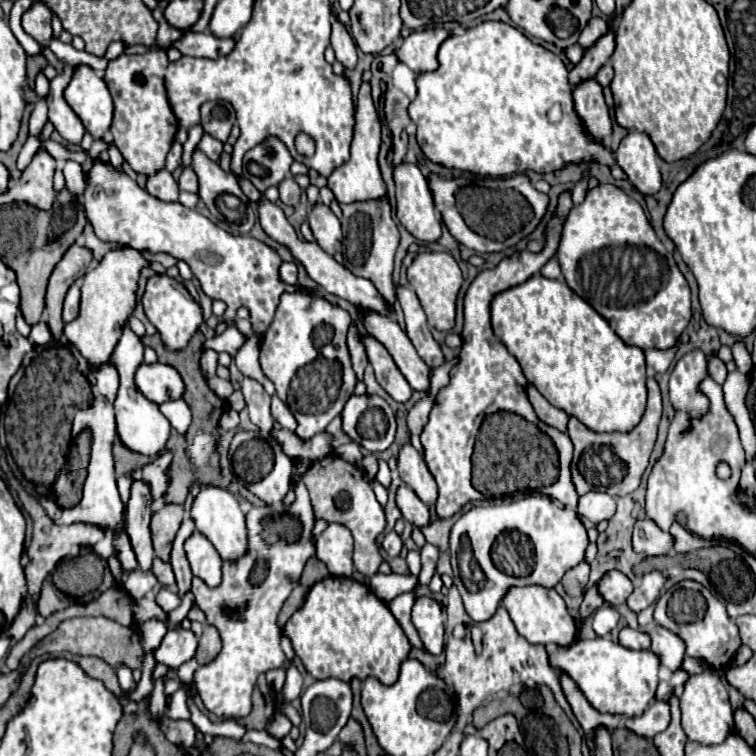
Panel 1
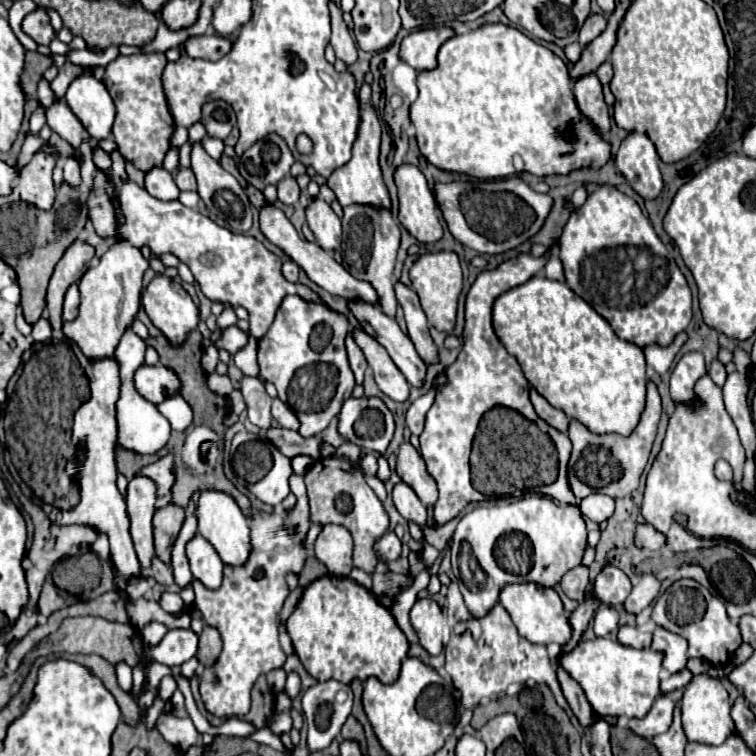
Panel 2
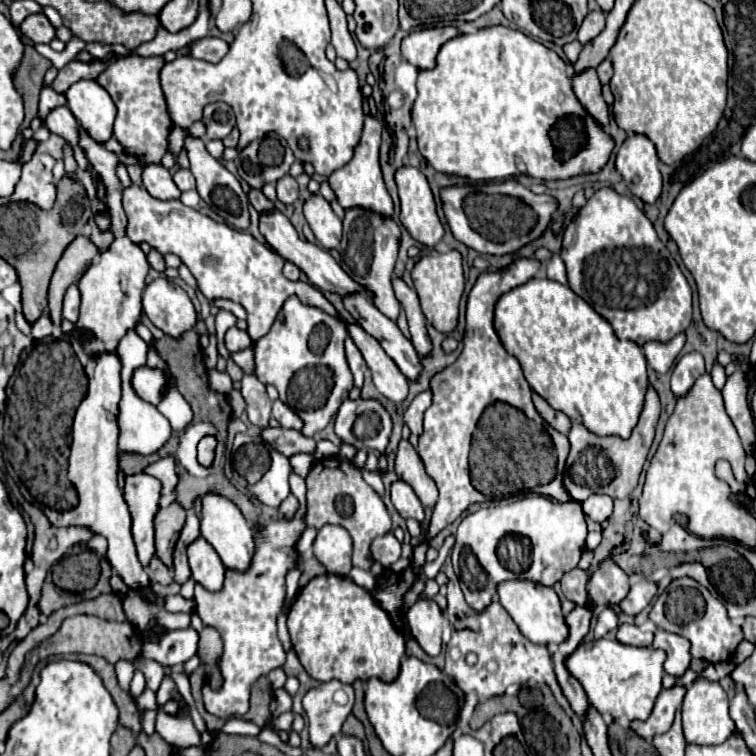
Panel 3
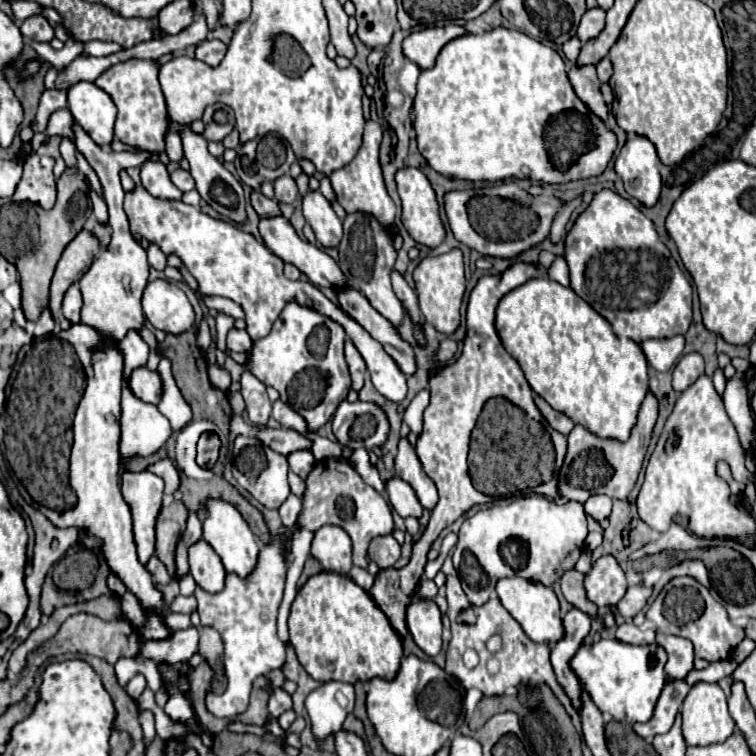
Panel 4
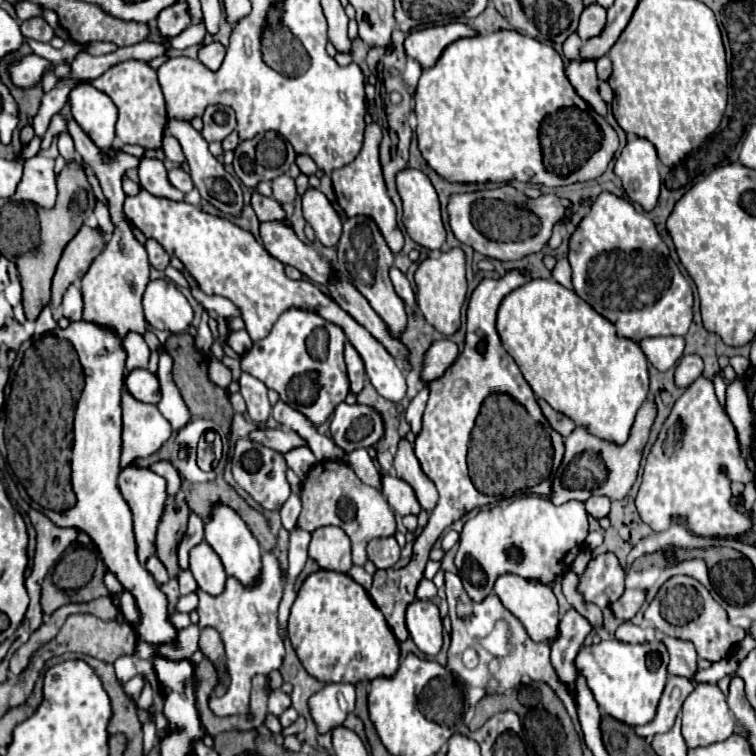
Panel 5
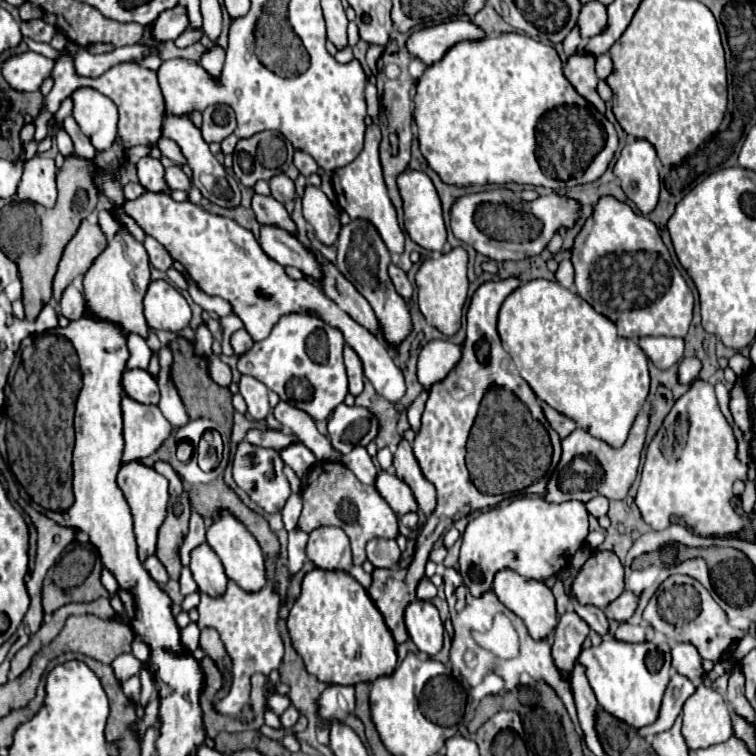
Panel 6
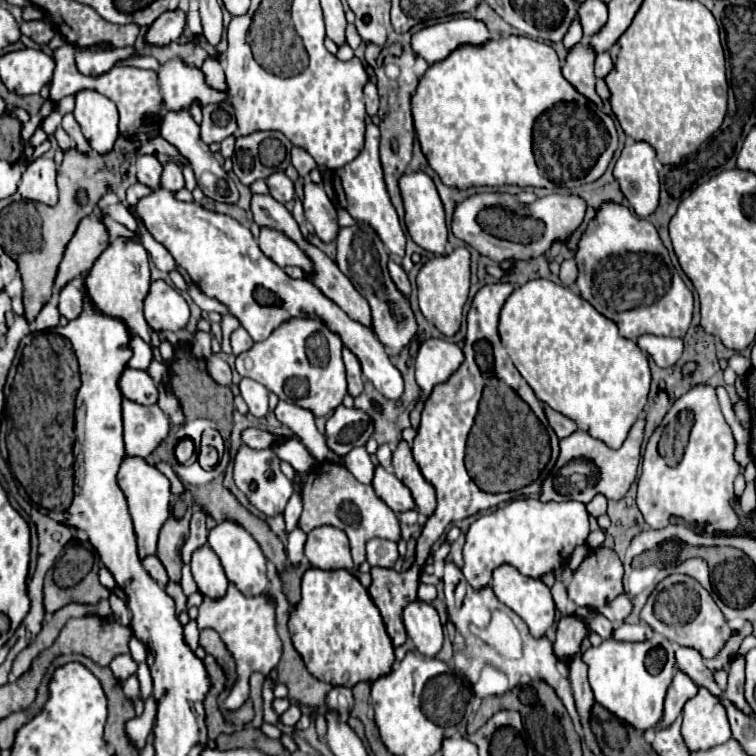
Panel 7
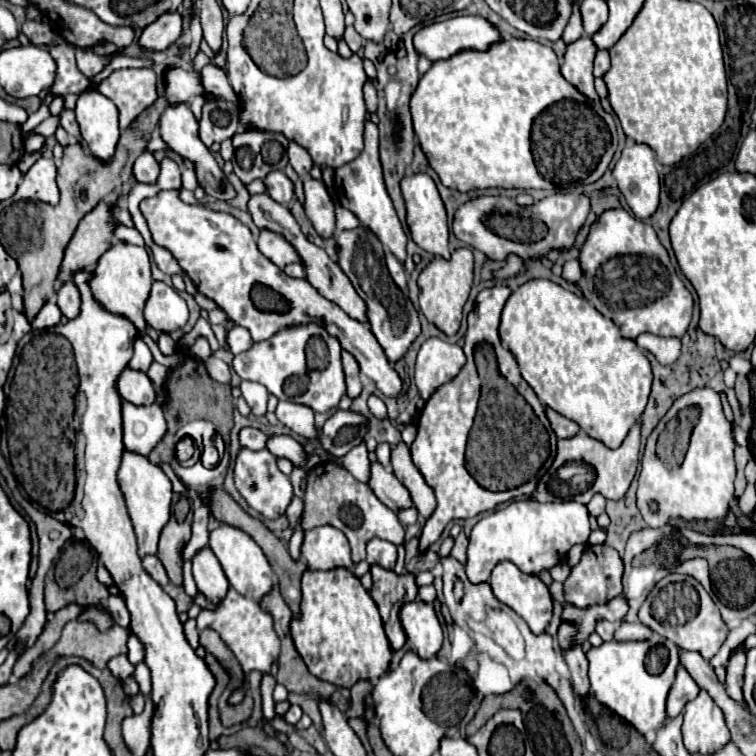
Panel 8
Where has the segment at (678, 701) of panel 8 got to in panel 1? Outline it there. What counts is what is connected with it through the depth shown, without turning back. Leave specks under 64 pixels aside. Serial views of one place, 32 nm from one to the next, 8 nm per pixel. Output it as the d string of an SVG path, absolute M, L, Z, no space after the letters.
M654 700L642 716L628 718L626 728L634 730L638 736L654 738L658 732L664 732L664 728L668 728L668 720L670 720L668 700Z

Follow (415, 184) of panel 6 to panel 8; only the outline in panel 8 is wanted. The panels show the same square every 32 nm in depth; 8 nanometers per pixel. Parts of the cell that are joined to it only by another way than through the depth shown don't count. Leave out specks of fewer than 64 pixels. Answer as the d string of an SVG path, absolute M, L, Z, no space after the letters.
M414 174L414 176L406 176L402 180L402 196L406 202L406 222L412 234L412 240L424 248L426 252L440 256L440 258L450 258L450 250L448 250L448 216L446 216L446 208L444 202L440 198L440 192L434 184L434 180L428 174Z

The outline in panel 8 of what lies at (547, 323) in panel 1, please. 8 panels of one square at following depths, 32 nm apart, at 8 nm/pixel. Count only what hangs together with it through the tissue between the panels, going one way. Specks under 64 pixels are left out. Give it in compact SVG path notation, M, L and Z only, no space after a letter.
M530 280L522 284L510 294L502 310L500 338L504 348L514 354L522 378L530 384L542 404L574 420L584 434L600 440L604 446L618 448L632 424L644 414L653 379L646 354L634 340L620 336L620 330L612 320L602 316L592 304L588 304L588 300L574 292L564 290L550 280Z

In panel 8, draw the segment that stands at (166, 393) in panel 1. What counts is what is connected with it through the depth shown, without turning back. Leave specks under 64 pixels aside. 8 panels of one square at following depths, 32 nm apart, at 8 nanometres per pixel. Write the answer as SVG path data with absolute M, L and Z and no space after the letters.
M124 368L116 380L116 390L122 400L130 404L152 404L154 402L154 388L146 372L138 372L132 368Z

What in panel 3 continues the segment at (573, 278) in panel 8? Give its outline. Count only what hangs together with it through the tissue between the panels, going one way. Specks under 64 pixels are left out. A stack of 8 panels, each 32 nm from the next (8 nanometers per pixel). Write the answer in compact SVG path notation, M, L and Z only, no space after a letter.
M554 254L552 260L548 262L548 266L546 266L546 276L548 276L550 280L560 282L560 284L568 284L566 268L564 268L564 262L562 262L562 258L560 258L558 254Z

